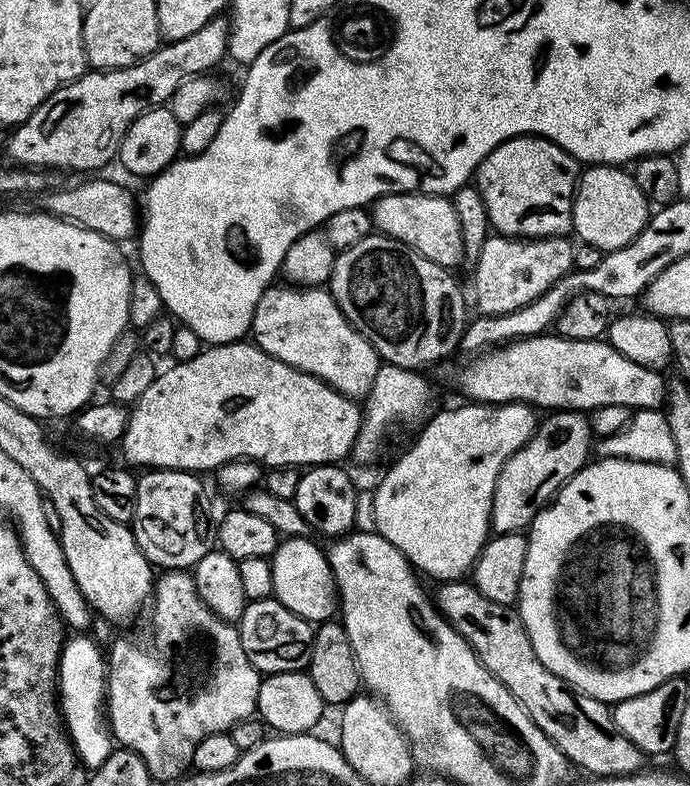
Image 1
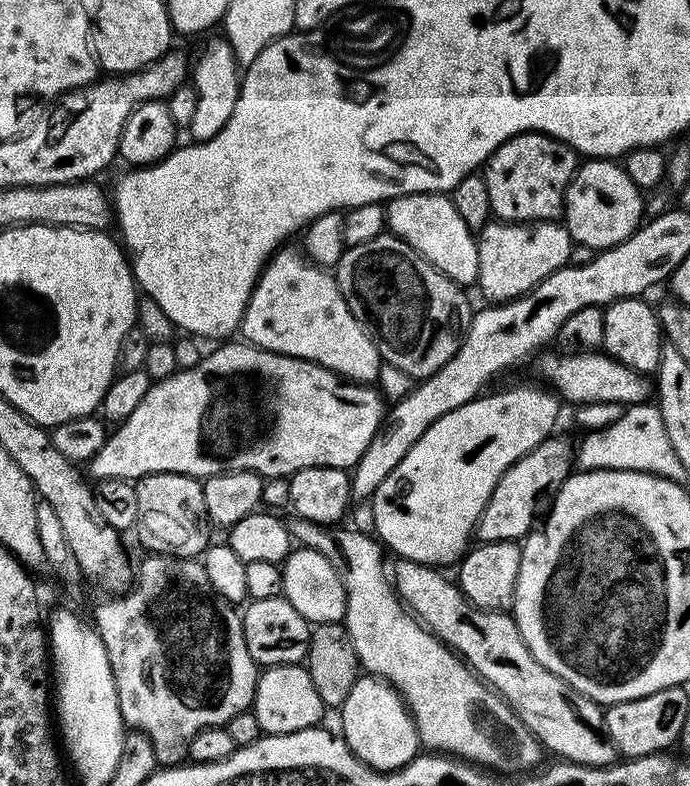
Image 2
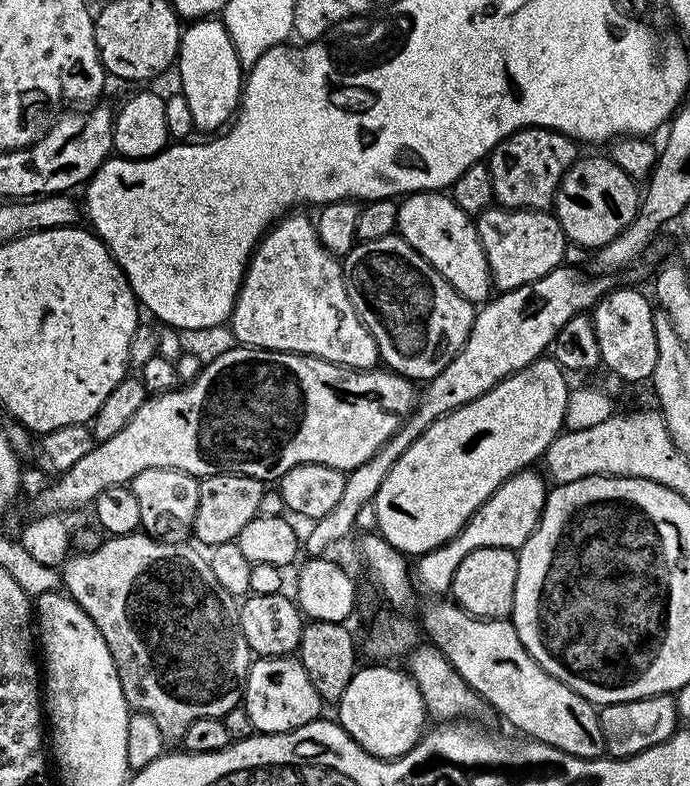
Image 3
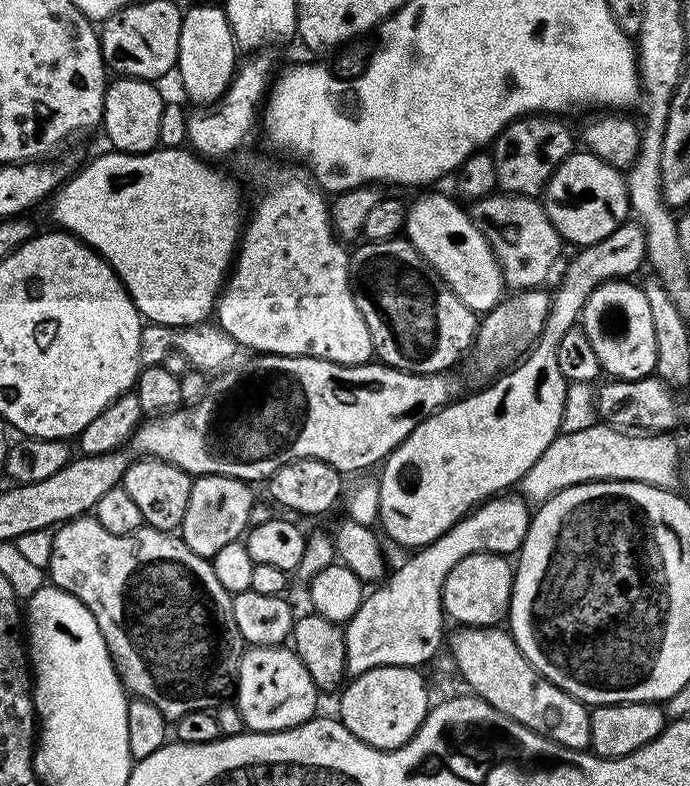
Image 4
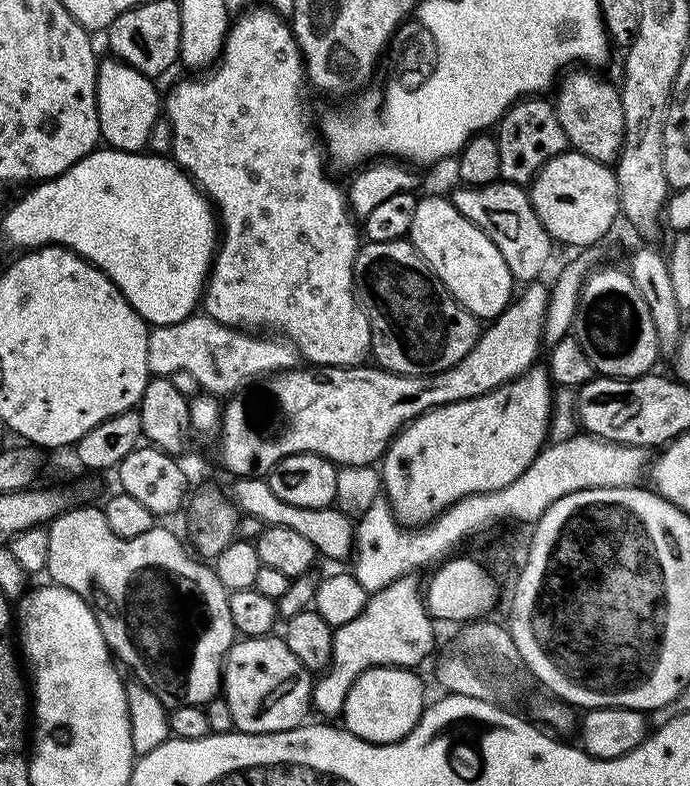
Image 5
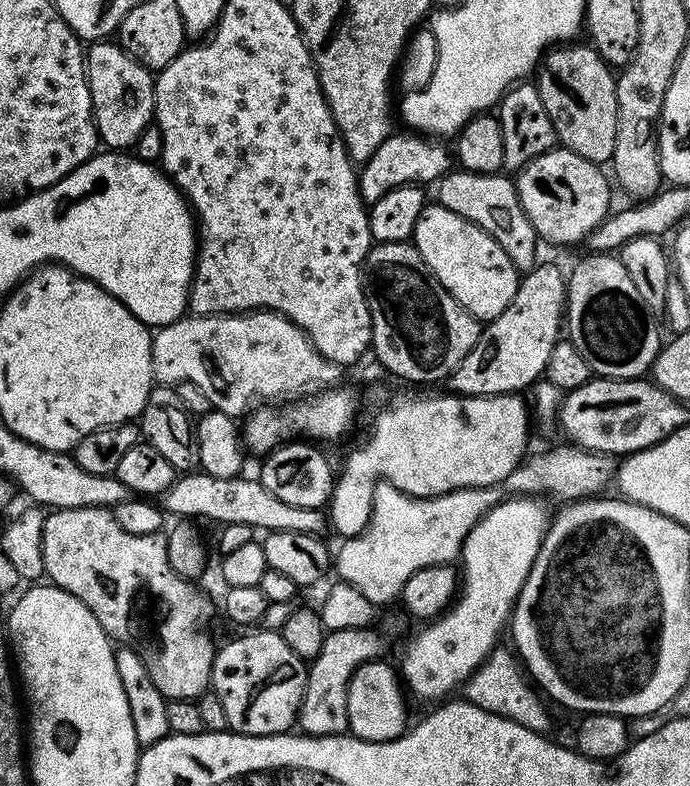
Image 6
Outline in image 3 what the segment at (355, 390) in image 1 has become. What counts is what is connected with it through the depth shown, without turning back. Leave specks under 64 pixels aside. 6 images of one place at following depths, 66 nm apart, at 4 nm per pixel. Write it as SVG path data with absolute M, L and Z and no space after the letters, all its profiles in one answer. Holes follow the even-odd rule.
M288 214L276 221L252 253L244 281L232 307L230 329L237 345L265 348L275 352L297 352L299 356L316 356L326 362L340 364L343 368L372 370L381 363L380 351L370 330L358 318L350 294L346 294L342 264L328 253L316 233L311 219Z

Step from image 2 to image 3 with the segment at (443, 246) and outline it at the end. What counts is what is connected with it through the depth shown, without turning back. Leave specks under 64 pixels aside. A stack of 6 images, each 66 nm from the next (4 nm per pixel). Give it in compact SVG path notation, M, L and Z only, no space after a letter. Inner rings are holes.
M437 190L414 192L403 197L398 204L396 226L400 237L411 248L418 250L418 254L422 254L422 258L426 258L426 262L430 262L430 266L442 274L442 278L450 281L452 289L462 294L462 298L474 306L480 306L493 295L492 275L473 217L459 208L451 195Z

